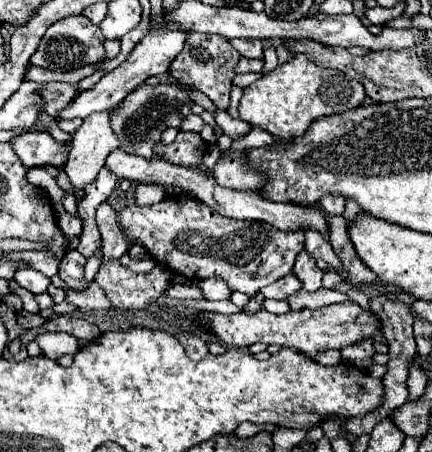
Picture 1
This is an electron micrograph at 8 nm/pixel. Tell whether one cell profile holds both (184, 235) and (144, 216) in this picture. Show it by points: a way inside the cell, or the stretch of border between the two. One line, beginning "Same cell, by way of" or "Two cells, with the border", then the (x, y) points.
Same cell, by way of (169, 219)

